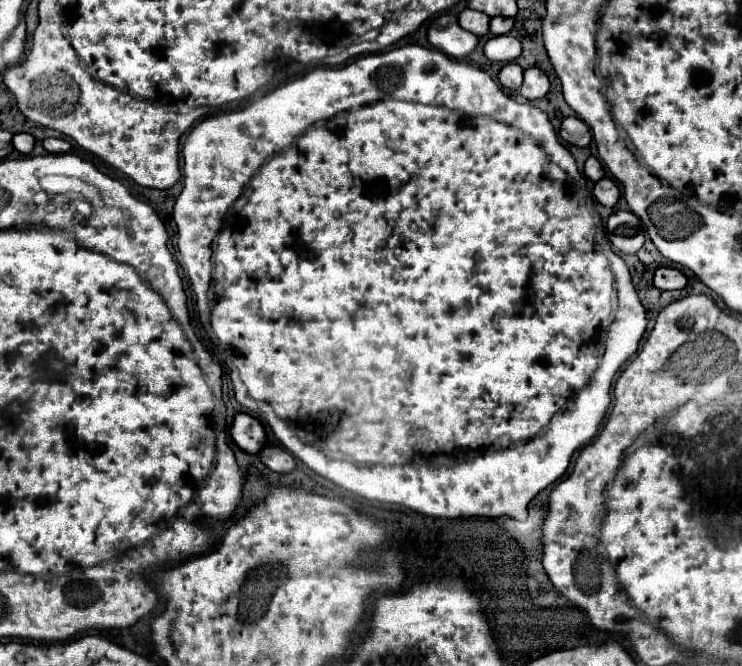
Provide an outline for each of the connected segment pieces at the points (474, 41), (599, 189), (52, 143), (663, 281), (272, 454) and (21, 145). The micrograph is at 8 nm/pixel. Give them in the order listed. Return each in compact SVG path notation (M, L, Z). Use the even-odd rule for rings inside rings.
M450 12L436 16L430 22L426 30L426 38L436 50L444 52L450 58L458 58L458 60L470 56L474 48L478 46L478 36L464 30L458 24L458 16Z
M602 178L594 186L594 198L602 206L610 206L612 208L612 206L616 206L616 202L620 198L620 186L612 178Z
M46 138L46 140L42 142L42 146L44 146L48 152L52 152L52 154L66 154L66 152L70 150L70 144L68 144L66 140L62 140L62 138Z
M658 268L654 274L654 286L660 290L680 290L686 282L684 272L678 268Z
M266 446L260 452L260 460L272 472L278 472L278 474L286 474L286 472L292 472L296 468L296 462L294 462L292 454L286 452L286 450L282 450L282 448L276 448L276 446Z
M16 134L14 140L12 140L12 144L14 144L14 148L18 152L28 154L34 148L34 136L30 136L30 134Z

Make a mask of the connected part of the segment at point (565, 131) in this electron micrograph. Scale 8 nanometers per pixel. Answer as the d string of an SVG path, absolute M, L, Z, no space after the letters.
M574 116L562 120L560 136L562 136L562 140L566 140L568 144L574 144L574 146L588 146L592 140L590 128L580 118L574 118Z

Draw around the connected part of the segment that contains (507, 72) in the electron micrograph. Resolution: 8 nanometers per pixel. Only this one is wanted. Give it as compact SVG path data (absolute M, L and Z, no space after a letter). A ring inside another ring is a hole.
M510 62L510 64L506 64L506 66L500 70L498 80L500 80L500 84L506 86L508 90L520 90L522 80L524 80L522 74L524 74L524 70L522 70L518 64Z

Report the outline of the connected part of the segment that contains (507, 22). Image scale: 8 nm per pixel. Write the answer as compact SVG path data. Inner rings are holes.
M496 16L490 20L490 34L500 36L500 34L508 34L514 26L514 18L504 18L504 16Z

